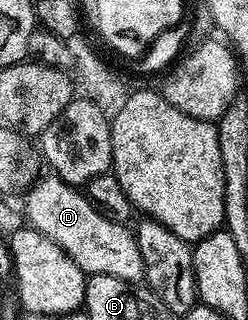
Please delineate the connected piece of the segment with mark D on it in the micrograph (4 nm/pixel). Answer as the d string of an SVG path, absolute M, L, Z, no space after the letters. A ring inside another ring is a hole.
M46 176L27 194L25 218L30 229L40 230L53 244L57 244L83 269L84 274L117 276L136 284L144 281L141 248L137 248L134 229L115 222L95 207L82 189L54 176Z

